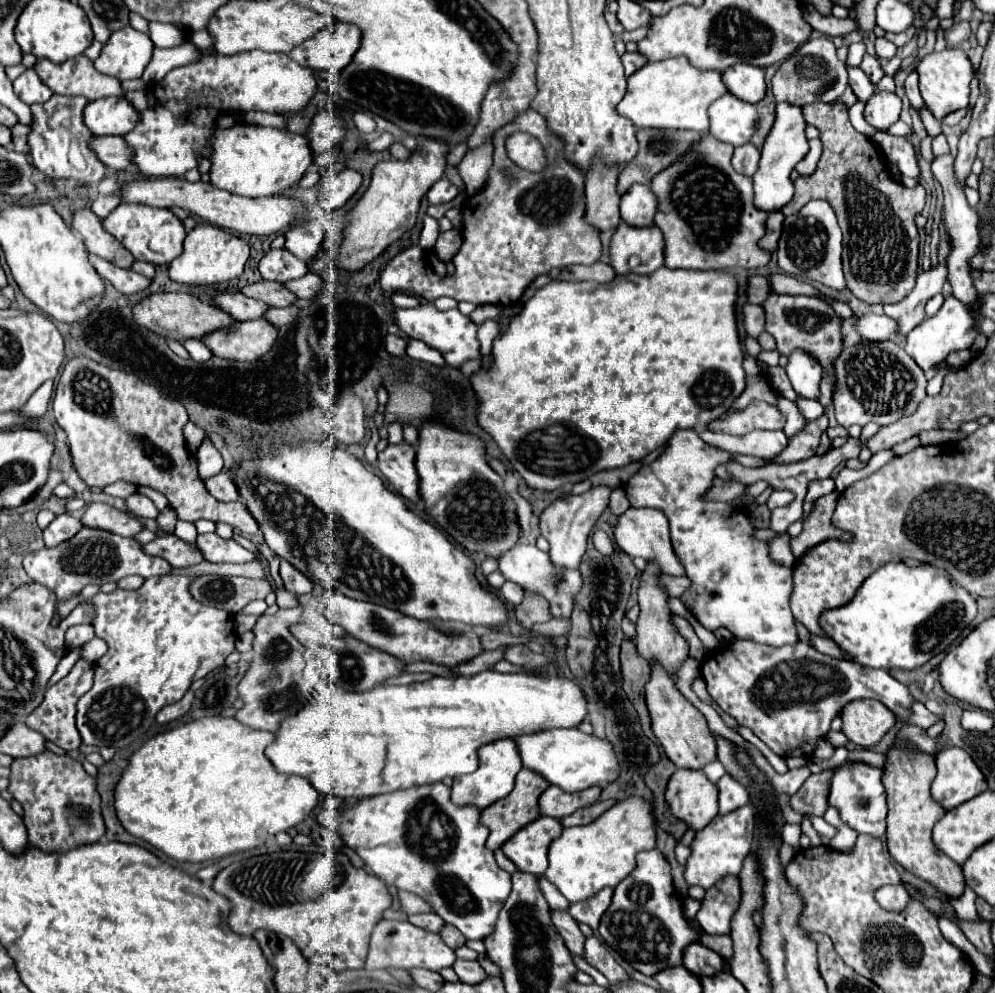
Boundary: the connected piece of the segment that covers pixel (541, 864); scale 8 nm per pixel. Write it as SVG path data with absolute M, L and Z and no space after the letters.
M539 816L537 820L529 822L529 826L523 826L513 838L509 838L501 850L511 862L515 862L519 870L543 876L549 844L559 838L561 832L563 824L559 818Z

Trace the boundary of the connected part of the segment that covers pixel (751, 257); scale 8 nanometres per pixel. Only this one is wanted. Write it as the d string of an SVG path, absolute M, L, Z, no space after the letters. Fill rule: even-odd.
M705 134L651 180L651 192L659 200L655 226L665 238L667 268L751 270L769 264L771 254L759 246L767 212L755 208L753 178L737 174L731 166L731 156L733 146Z

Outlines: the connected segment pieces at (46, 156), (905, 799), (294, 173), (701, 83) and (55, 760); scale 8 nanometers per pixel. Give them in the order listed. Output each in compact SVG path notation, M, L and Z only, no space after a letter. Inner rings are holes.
M53 94L49 98L49 102L31 106L33 124L31 124L31 134L29 134L29 146L31 146L29 156L33 158L35 168L45 172L53 180L63 180L63 178L69 180L71 178L71 180L77 180L77 182L99 182L103 178L105 166L101 166L101 162L97 158L93 158L93 152L87 146L87 138L91 136L91 132L81 122L81 110L85 108L85 104L87 104L87 100L81 98L81 96L57 96L57 94ZM75 134L83 136L83 138L77 138L77 140L79 140L81 154L87 162L85 172L79 172L77 168L73 168L69 164L69 144L71 144L71 140L75 140L73 138Z
M889 748L889 758L885 762L885 792L887 792L887 850L891 858L901 864L913 876L929 882L939 894L947 898L959 898L965 890L961 866L945 858L931 840L931 828L945 814L945 808L935 802L929 794L929 786L935 778L935 760L931 754Z
M235 126L219 128L213 140L211 158L211 184L231 194L261 198L277 196L287 188L299 184L309 166L315 162L309 140L289 130L265 128L265 126Z
M667 58L661 62L647 62L629 78L627 94L617 104L617 112L619 116L631 120L635 128L703 132L709 128L709 104L723 94L727 94L727 90L719 72L697 70L689 66L687 58Z
M45 752L31 758L17 758L11 764L9 788L13 798L23 806L29 846L47 852L69 852L83 844L95 844L105 836L101 816L101 796L95 780L85 772L79 760Z

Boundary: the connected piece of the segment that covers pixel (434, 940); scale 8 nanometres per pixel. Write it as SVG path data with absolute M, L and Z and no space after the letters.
M381 920L373 934L371 934L371 948L369 948L369 956L367 956L367 970L373 968L403 968L403 970L411 970L411 968L427 968L427 970L443 970L443 968L451 968L455 964L457 956L455 952L441 940L439 934L421 930L417 926L413 926L411 922L397 922L397 920Z

